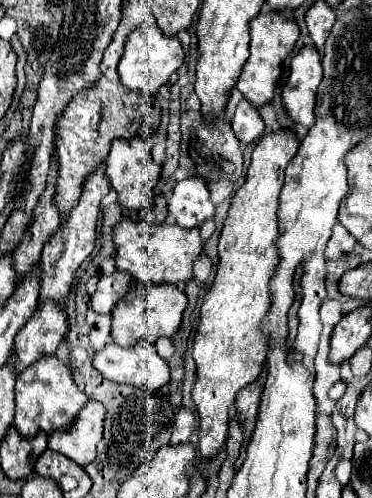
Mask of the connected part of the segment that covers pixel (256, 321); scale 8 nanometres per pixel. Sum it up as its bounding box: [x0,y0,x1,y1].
[191,131,299,459]

